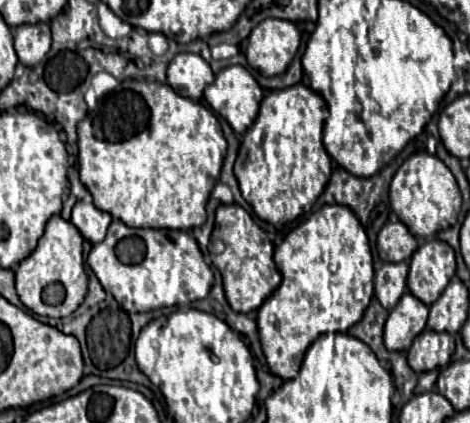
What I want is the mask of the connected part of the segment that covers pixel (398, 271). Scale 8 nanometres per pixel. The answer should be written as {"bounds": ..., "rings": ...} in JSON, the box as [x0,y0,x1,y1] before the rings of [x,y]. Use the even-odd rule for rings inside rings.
{"bounds":[374,262,408,310],"rings":[[[396,262],[396,264],[384,264],[374,278],[374,294],[380,300],[380,304],[386,310],[392,310],[402,294],[406,292],[406,276],[408,276],[408,264]]]}

